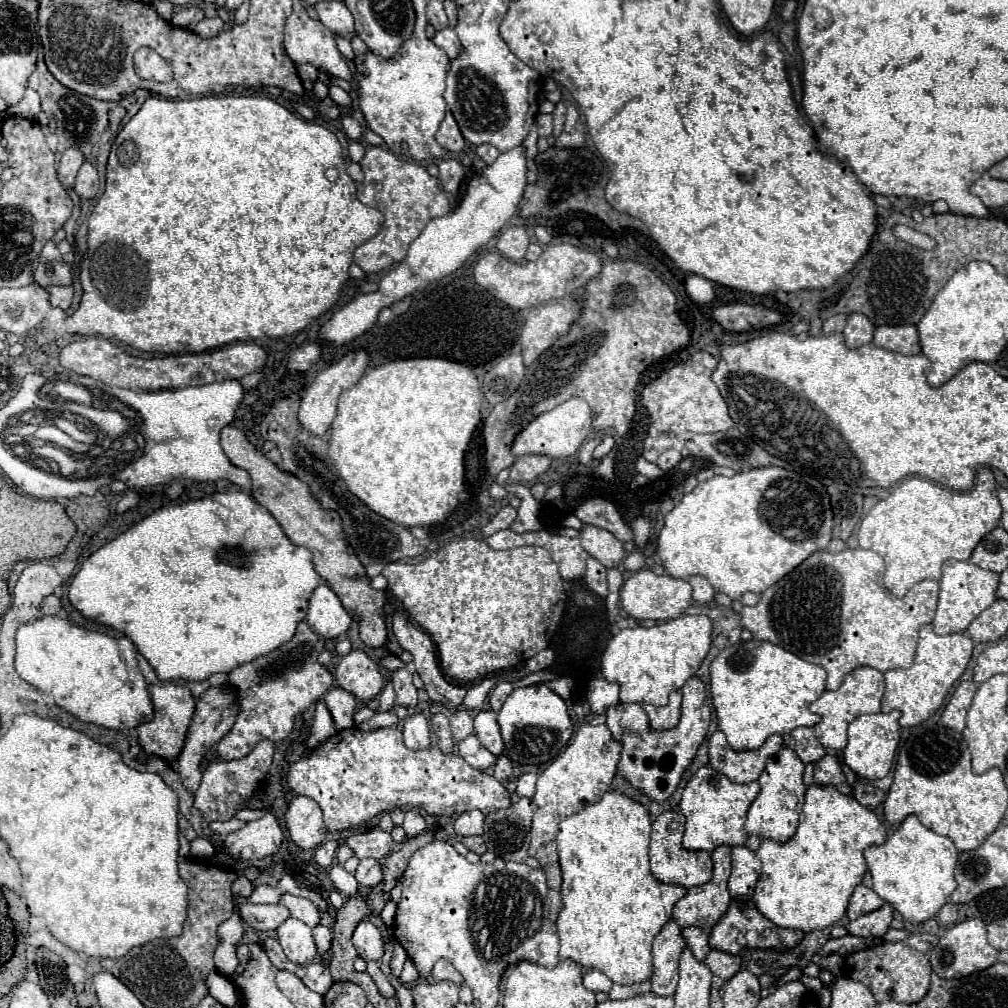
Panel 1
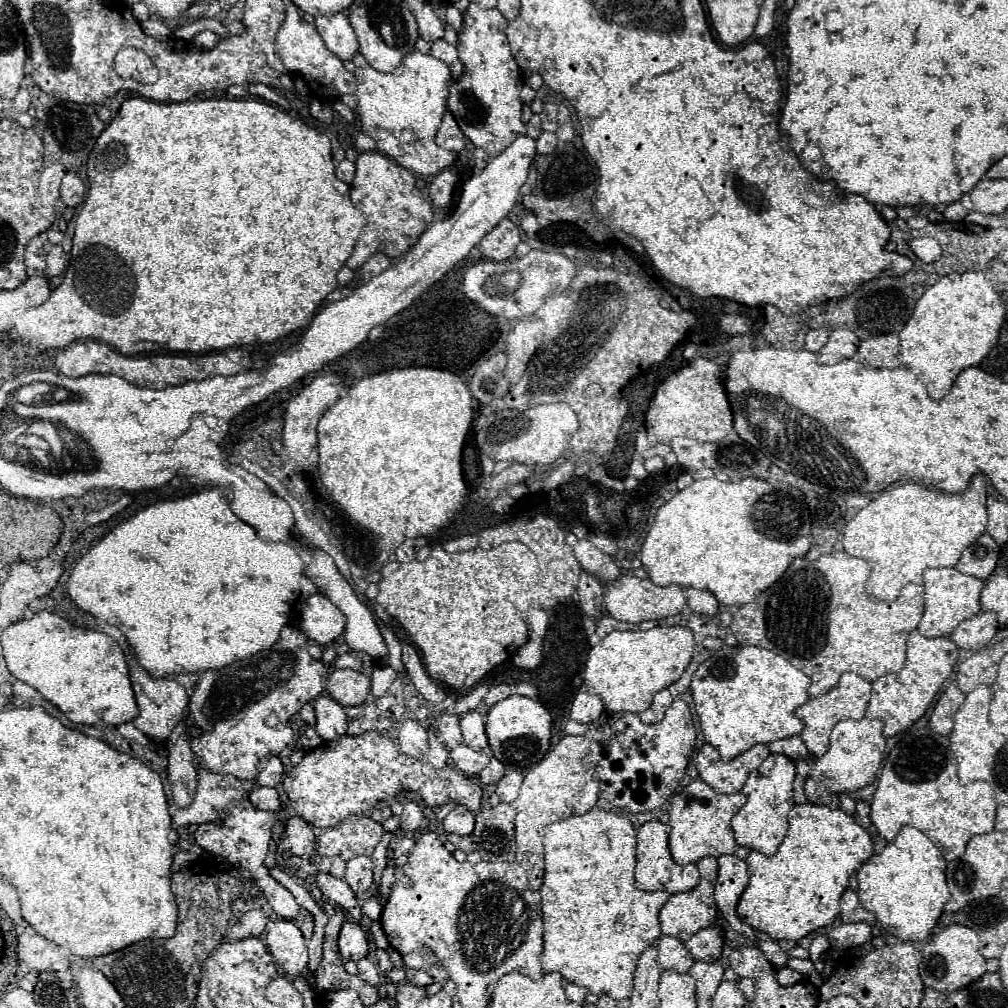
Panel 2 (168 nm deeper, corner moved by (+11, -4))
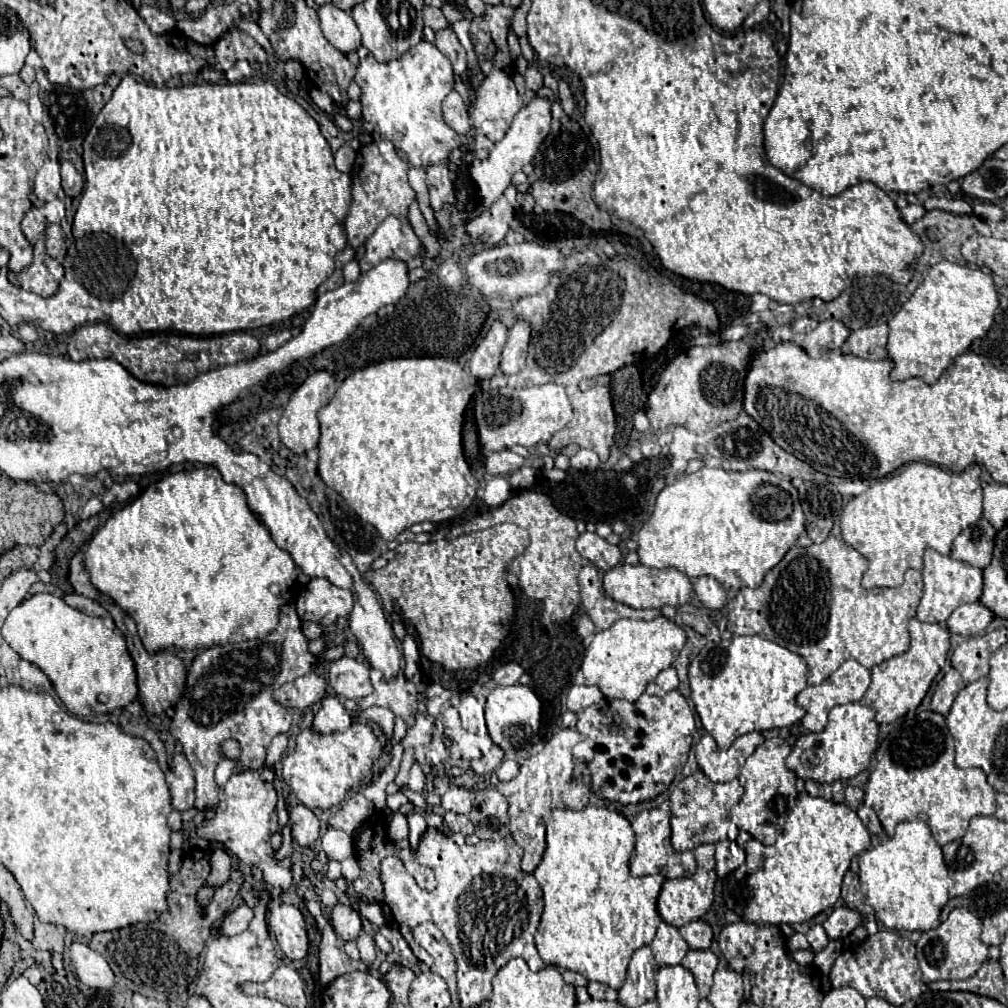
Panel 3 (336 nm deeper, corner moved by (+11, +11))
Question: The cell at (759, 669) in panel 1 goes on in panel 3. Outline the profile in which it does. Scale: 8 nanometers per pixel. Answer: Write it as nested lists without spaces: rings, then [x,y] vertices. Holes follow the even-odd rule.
[[[759,635],[753,637],[731,637],[729,641],[721,643],[707,643],[701,653],[689,665],[689,685],[691,685],[691,699],[703,729],[715,739],[719,749],[729,749],[731,743],[751,731],[769,731],[791,727],[803,717],[803,709],[795,703],[799,691],[807,687],[807,663],[791,653],[789,649],[775,645]]]

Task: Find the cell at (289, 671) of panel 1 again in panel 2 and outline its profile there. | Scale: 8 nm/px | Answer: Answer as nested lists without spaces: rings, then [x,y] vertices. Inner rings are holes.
[[[287,624],[281,630],[281,638],[275,646],[261,650],[245,660],[237,660],[225,666],[227,670],[221,668],[203,674],[189,704],[193,712],[193,724],[205,730],[203,736],[191,740],[199,768],[207,768],[221,774],[233,774],[241,780],[254,780],[269,758],[277,756],[285,746],[289,746],[295,740],[295,734],[289,728],[289,718],[323,692],[327,676],[323,662],[313,660],[309,656],[307,642],[307,636],[299,628]]]

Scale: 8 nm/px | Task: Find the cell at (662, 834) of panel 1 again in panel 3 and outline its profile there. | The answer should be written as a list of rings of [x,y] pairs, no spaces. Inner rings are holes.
[[[649,809],[635,815],[631,821],[631,827],[635,831],[635,851],[629,861],[629,869],[633,877],[661,873],[665,877],[691,877],[695,873],[695,857],[693,851],[675,851],[671,847],[671,827],[669,827],[669,813],[663,809]]]

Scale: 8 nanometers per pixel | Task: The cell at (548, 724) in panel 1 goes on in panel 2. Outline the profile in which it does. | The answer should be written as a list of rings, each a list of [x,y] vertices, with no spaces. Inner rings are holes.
[[[511,694],[503,700],[499,700],[487,714],[487,738],[493,750],[493,756],[503,762],[509,768],[521,770],[521,768],[531,768],[553,746],[553,730],[551,730],[551,714],[547,708],[537,700],[529,696],[519,696]]]

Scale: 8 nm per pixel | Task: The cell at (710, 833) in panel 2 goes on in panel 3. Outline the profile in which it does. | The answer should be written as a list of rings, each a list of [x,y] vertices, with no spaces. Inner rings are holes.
[[[697,771],[679,781],[671,793],[671,843],[675,851],[693,851],[703,843],[717,843],[736,840],[739,829],[731,821],[729,811],[743,795],[743,787],[737,779],[729,783],[713,783],[705,773]]]

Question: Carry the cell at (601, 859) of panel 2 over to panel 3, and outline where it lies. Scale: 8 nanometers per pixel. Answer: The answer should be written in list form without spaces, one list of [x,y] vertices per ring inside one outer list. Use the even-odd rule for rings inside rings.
[[[587,805],[583,811],[555,809],[547,823],[547,849],[535,869],[535,879],[543,889],[545,909],[535,933],[535,945],[545,965],[557,965],[581,973],[587,981],[605,983],[619,989],[625,981],[627,965],[635,949],[649,945],[655,937],[661,917],[657,913],[659,889],[665,881],[659,877],[631,877],[629,857],[635,849],[631,823],[605,807]]]

